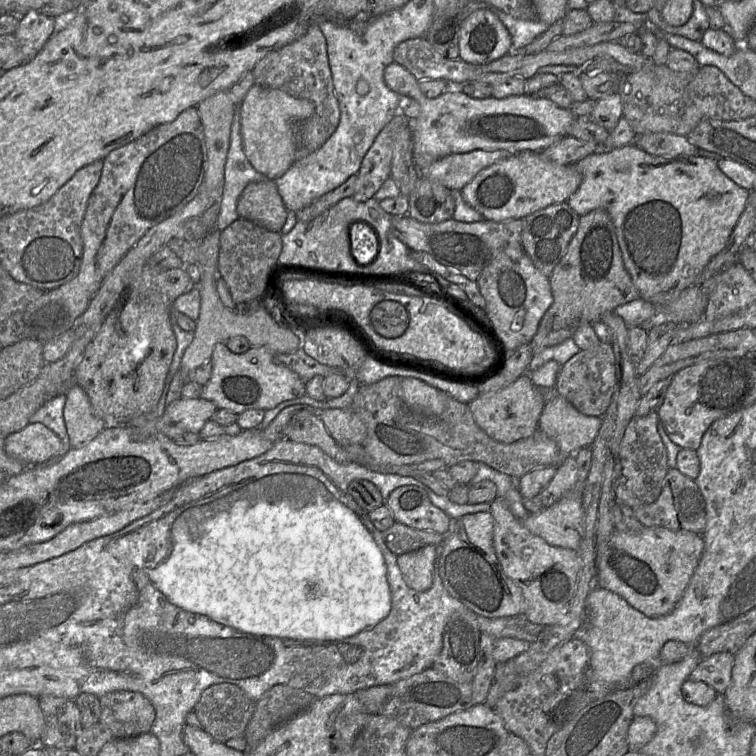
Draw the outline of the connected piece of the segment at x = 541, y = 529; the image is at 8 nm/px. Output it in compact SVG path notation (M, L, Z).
M591 447L580 448L573 457L577 464L577 481L574 488L550 507L538 513L528 514L524 520L520 521L531 533L541 537L549 545L576 551L584 534L582 498L591 468Z

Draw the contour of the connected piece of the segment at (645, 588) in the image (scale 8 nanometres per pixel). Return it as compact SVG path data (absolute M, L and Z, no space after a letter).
M643 527L637 532L614 530L606 544L597 547L596 586L612 591L649 618L669 614L681 599L704 550L702 536L664 527Z

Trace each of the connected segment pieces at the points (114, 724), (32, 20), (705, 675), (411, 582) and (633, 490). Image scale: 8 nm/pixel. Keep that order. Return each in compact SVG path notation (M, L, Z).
M112 691L99 697L102 723L114 739L134 738L151 731L156 711L151 701L134 691Z
M29 10L19 17L14 35L23 54L23 63L32 60L58 30L59 20Z
M729 652L715 653L703 658L691 672L688 679L703 681L719 695L723 695L731 683L734 654Z
M427 545L397 556L397 565L409 588L423 592L431 586L435 552L436 546Z
M656 412L634 416L626 427L620 443L621 475L614 484L615 501L632 509L651 504L659 497L669 469L667 451L658 433L659 417Z

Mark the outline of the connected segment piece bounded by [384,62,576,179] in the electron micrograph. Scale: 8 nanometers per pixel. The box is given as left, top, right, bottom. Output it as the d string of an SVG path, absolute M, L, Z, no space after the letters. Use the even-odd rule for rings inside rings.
M392 62L386 66L384 70L384 81L385 84L394 92L399 94L402 98L412 98L416 100L421 105L421 113L413 123L413 158L414 158L414 165L419 170L419 179L421 178L421 169L427 169L428 166L435 161L436 159L445 157L450 154L457 154L457 153L467 153L474 150L482 149L487 151L494 151L494 150L505 150L510 154L517 154L521 152L531 152L531 151L541 151L545 148L554 145L557 141L561 138L568 136L569 129L576 120L576 117L573 113L566 108L561 108L555 103L553 103L549 98L533 98L526 93L522 95L516 96L509 96L503 99L494 98L493 96L490 98L485 99L476 99L472 98L462 91L462 89L452 88L445 91L443 94L436 98L427 98L419 88L419 81L403 66Z

